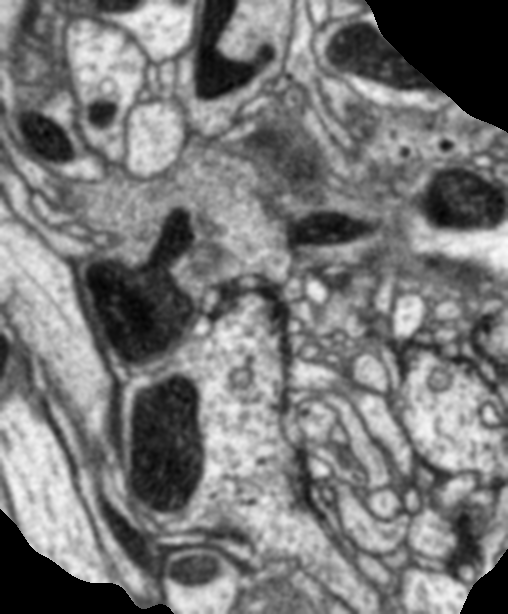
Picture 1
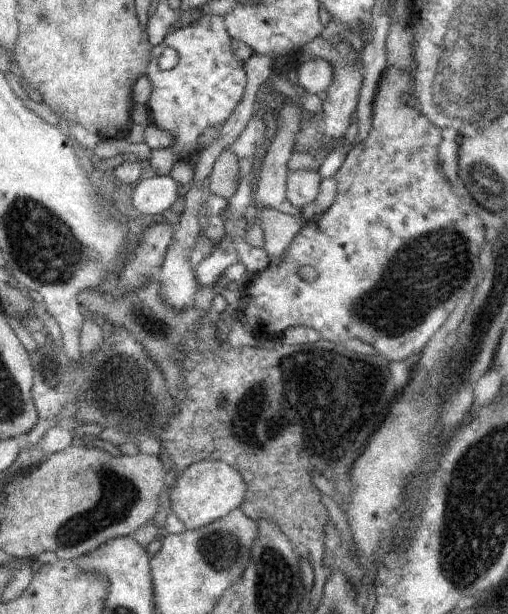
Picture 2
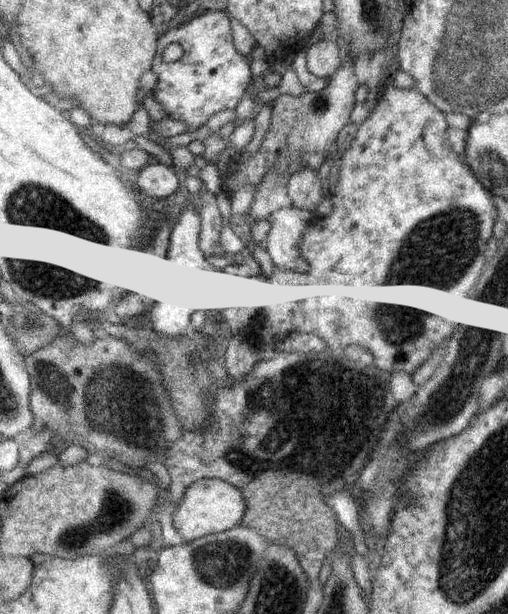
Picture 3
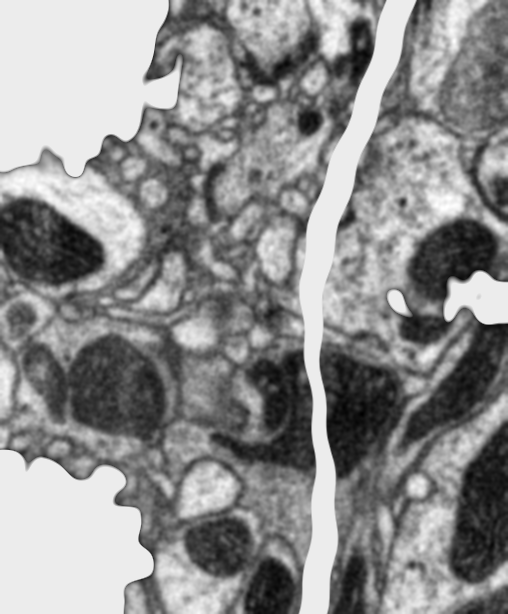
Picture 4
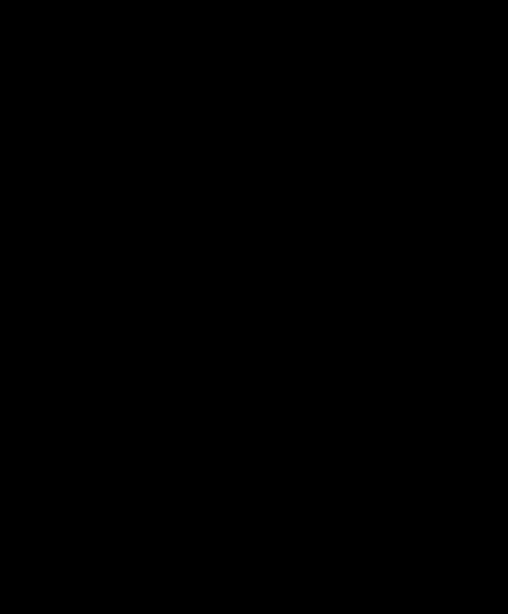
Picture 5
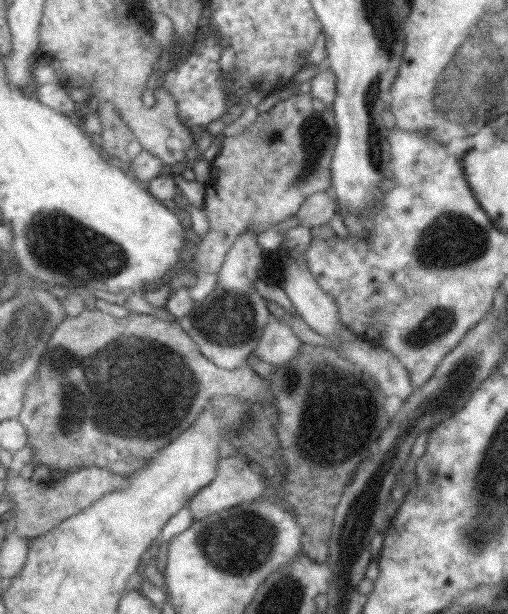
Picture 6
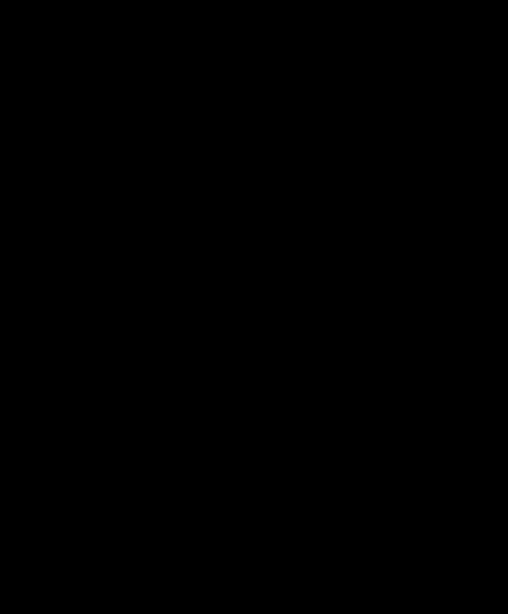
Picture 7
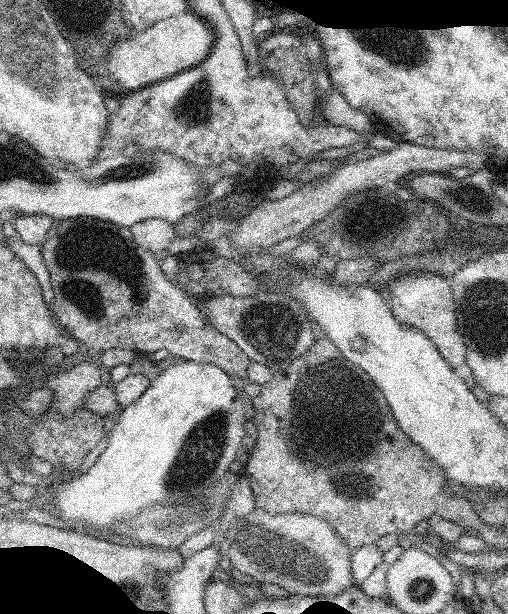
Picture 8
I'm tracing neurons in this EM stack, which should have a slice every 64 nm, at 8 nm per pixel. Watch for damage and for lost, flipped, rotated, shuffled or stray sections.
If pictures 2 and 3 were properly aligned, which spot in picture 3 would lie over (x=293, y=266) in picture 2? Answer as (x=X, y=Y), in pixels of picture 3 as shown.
(x=294, y=262)

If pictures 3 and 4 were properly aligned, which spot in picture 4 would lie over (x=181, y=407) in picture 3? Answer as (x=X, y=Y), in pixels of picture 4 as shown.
(x=168, y=383)

